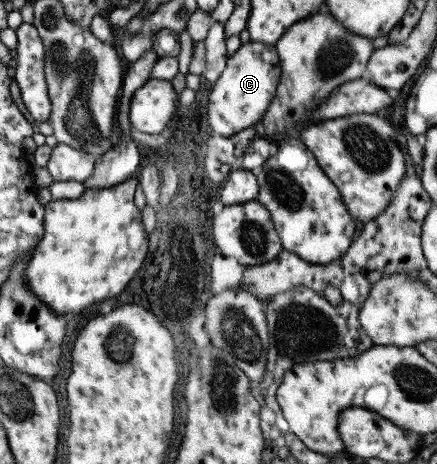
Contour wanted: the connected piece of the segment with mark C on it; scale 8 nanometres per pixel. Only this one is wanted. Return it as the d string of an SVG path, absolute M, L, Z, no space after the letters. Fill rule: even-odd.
M259 41L242 44L225 62L218 80L207 95L207 123L212 134L229 137L246 127L257 125L274 96L280 74L280 63L273 45Z

